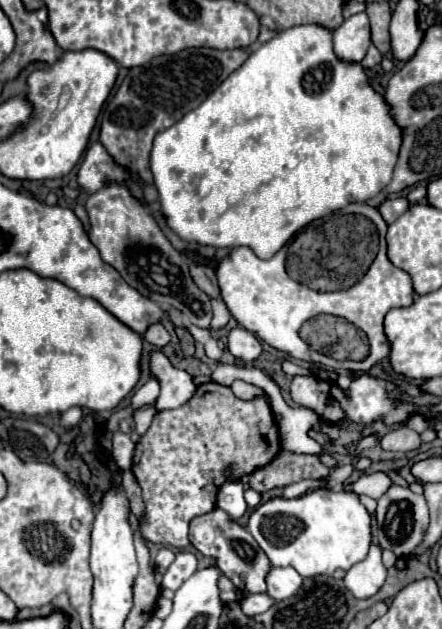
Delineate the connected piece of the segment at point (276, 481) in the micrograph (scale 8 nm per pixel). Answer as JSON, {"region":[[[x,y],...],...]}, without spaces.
{"region":[[[285,449],[275,455],[267,467],[261,467],[253,473],[253,487],[263,493],[273,487],[285,487],[301,479],[323,479],[329,475],[329,469],[315,455],[297,455]]]}

